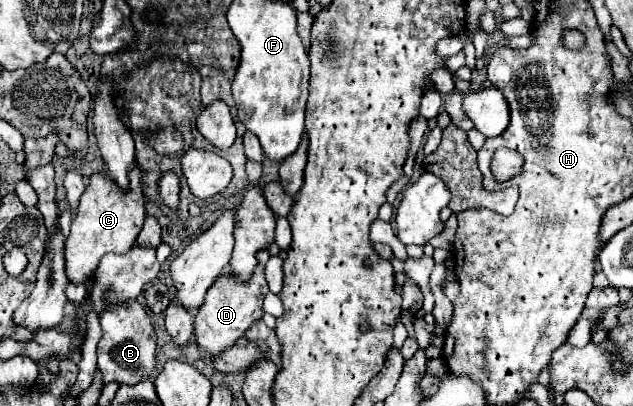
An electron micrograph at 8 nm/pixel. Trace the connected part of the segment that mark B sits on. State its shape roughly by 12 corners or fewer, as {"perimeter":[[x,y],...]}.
{"perimeter":[[137,301],[101,311],[103,381],[153,377],[157,335]]}

